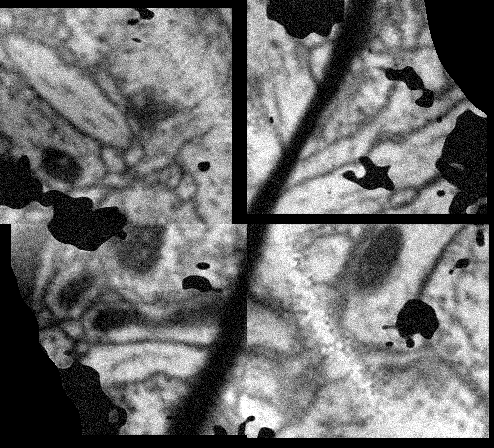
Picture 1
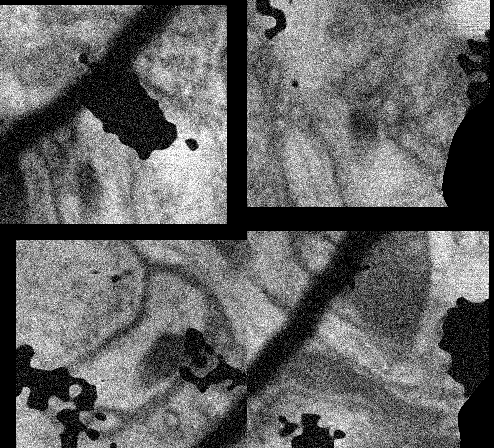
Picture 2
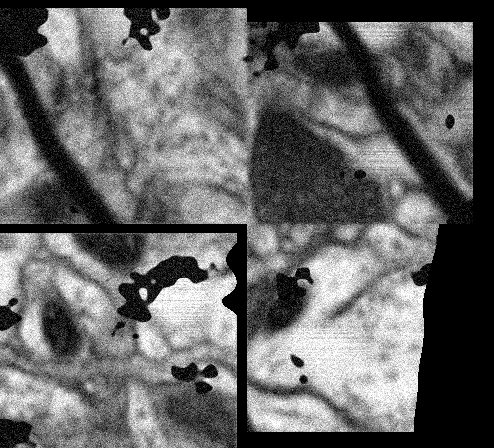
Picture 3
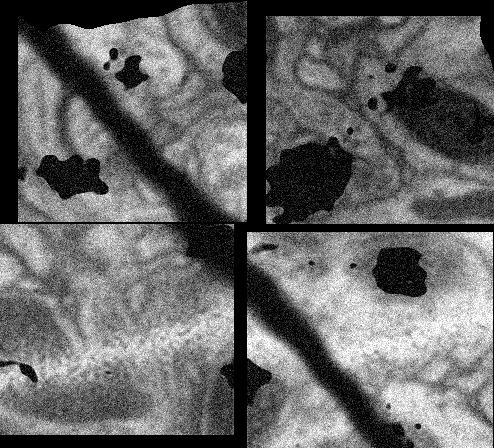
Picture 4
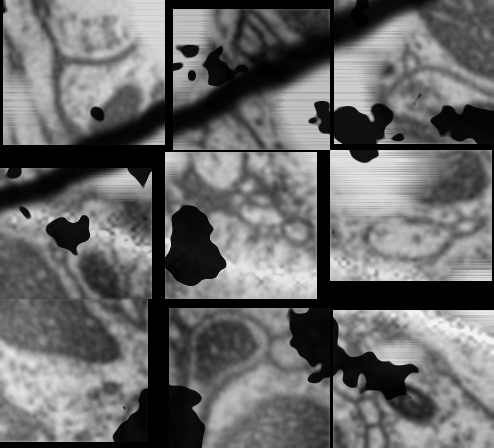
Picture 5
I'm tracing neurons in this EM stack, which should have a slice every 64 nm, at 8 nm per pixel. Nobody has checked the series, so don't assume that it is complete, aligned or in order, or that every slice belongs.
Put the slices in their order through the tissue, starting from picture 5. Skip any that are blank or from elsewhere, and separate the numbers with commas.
5, 4, 3, 2, 1

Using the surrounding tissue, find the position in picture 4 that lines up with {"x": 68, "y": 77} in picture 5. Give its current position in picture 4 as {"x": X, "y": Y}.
{"x": 72, "y": 111}

